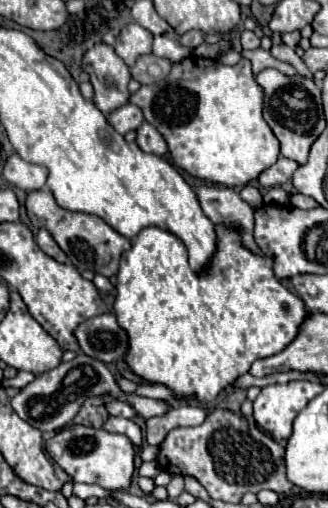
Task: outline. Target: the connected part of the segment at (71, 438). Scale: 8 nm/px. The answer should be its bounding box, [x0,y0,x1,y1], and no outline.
[45,425,135,491]

